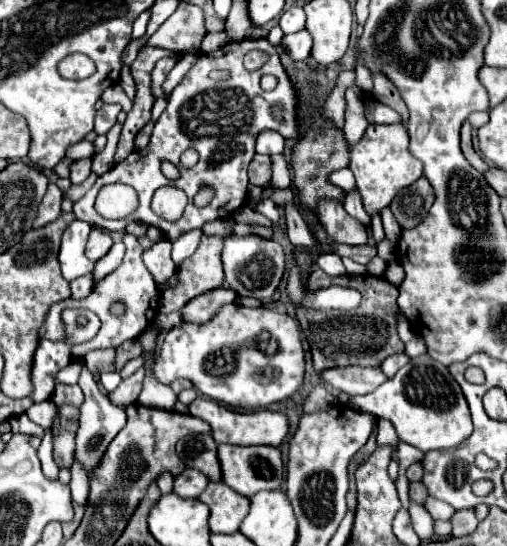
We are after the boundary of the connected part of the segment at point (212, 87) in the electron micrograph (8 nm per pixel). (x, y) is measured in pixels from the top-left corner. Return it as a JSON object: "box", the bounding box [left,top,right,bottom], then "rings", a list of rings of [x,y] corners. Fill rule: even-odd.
{"box":[74,38,300,242],"rings":[[[266,38],[228,42],[214,52],[198,54],[194,66],[186,72],[182,82],[168,96],[168,106],[162,112],[162,116],[158,118],[158,122],[154,124],[152,144],[148,144],[146,150],[140,150],[140,152],[134,150],[124,162],[118,162],[114,168],[110,168],[106,174],[102,174],[96,180],[96,184],[86,192],[86,196],[82,196],[74,204],[74,214],[76,214],[78,220],[84,220],[92,226],[98,226],[98,228],[104,228],[104,230],[110,230],[110,232],[124,230],[126,224],[128,224],[128,218],[126,220],[106,220],[94,210],[94,200],[96,200],[100,188],[106,186],[106,184],[122,182],[122,184],[132,186],[138,192],[138,198],[140,198],[140,206],[130,218],[136,220],[136,222],[144,222],[148,226],[158,226],[166,234],[166,238],[172,240],[172,242],[184,232],[190,232],[194,228],[202,228],[206,222],[230,218],[232,212],[242,208],[246,204],[246,198],[248,198],[248,194],[246,194],[246,184],[248,184],[246,170],[248,170],[248,164],[252,162],[252,158],[256,154],[256,150],[254,150],[256,136],[262,130],[276,130],[286,138],[298,140],[300,126],[296,124],[296,110],[298,110],[298,90],[290,82],[282,62],[280,62],[276,46],[272,46]],[[248,50],[264,50],[264,52],[270,54],[270,60],[260,70],[248,72],[242,66],[242,58],[246,56]],[[212,70],[228,70],[230,78],[224,80],[224,82],[216,82],[216,80],[210,78]],[[264,74],[274,74],[278,78],[278,86],[272,92],[266,92],[266,94],[260,88],[260,78]],[[274,102],[282,102],[282,106],[284,106],[286,118],[282,122],[274,120],[272,114],[270,114],[270,106]],[[186,148],[196,148],[198,154],[200,154],[200,162],[194,168],[188,168],[188,170],[180,164],[180,154]],[[160,158],[168,158],[172,164],[176,164],[180,168],[180,178],[176,182],[170,182],[160,172]],[[202,184],[212,186],[216,190],[216,196],[206,208],[196,208],[192,204],[192,198],[200,190]],[[160,186],[178,186],[180,190],[186,192],[188,206],[186,206],[186,212],[182,214],[180,220],[168,222],[168,220],[156,216],[154,212],[150,212],[152,194]]]}

